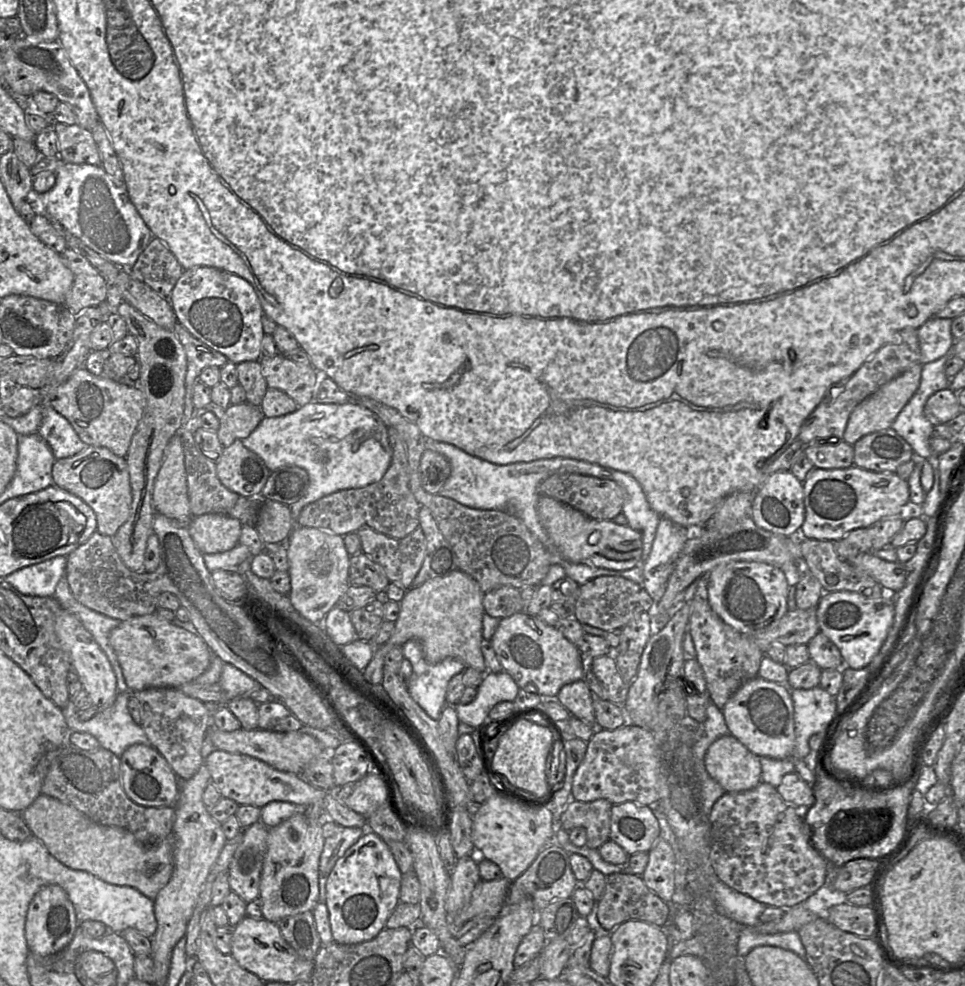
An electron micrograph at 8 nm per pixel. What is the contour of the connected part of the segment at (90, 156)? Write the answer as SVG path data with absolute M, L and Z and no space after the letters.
M52 123L58 138L58 156L66 163L101 165L100 153L90 130L78 124Z

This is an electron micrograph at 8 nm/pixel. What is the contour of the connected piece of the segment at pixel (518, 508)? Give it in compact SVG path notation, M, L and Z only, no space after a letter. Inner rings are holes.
M426 441L426 449L439 452L451 464L451 474L438 493L439 495L451 498L470 508L507 512L519 518L550 552L553 551L552 541L539 521L537 503L541 496L540 484L552 475L558 474L560 467L567 467L561 464L560 457L495 464L468 454L446 442Z

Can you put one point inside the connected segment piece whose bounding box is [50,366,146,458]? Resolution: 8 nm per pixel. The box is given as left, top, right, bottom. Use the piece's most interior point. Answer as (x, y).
(104, 412)

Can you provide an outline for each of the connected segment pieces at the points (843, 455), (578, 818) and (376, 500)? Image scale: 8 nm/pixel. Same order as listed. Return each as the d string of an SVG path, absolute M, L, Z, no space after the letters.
M843 440L812 443L806 447L804 454L815 468L842 469L854 465L853 445Z
M606 799L592 802L570 800L561 816L562 829L570 832L583 827L587 833L586 846L600 848L610 835L610 817L613 804Z
M388 428L388 439L392 459L381 480L362 488L339 490L306 505L300 512L296 526L319 528L341 536L370 527L392 538L404 538L418 528L421 506L409 487L407 447L394 428Z

